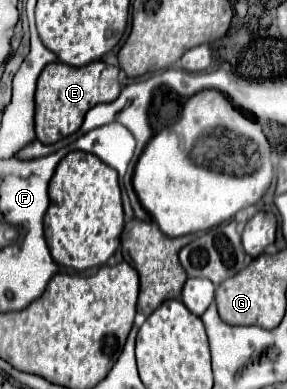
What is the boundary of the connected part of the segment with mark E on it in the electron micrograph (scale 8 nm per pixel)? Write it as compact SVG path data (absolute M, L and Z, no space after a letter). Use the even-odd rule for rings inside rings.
M93 61L83 67L69 67L65 63L49 63L39 79L37 79L37 91L35 91L35 133L37 139L45 145L59 141L61 137L67 137L75 133L85 113L95 107L97 103L109 103L119 97L121 85L117 81L119 67L107 65L105 61Z

